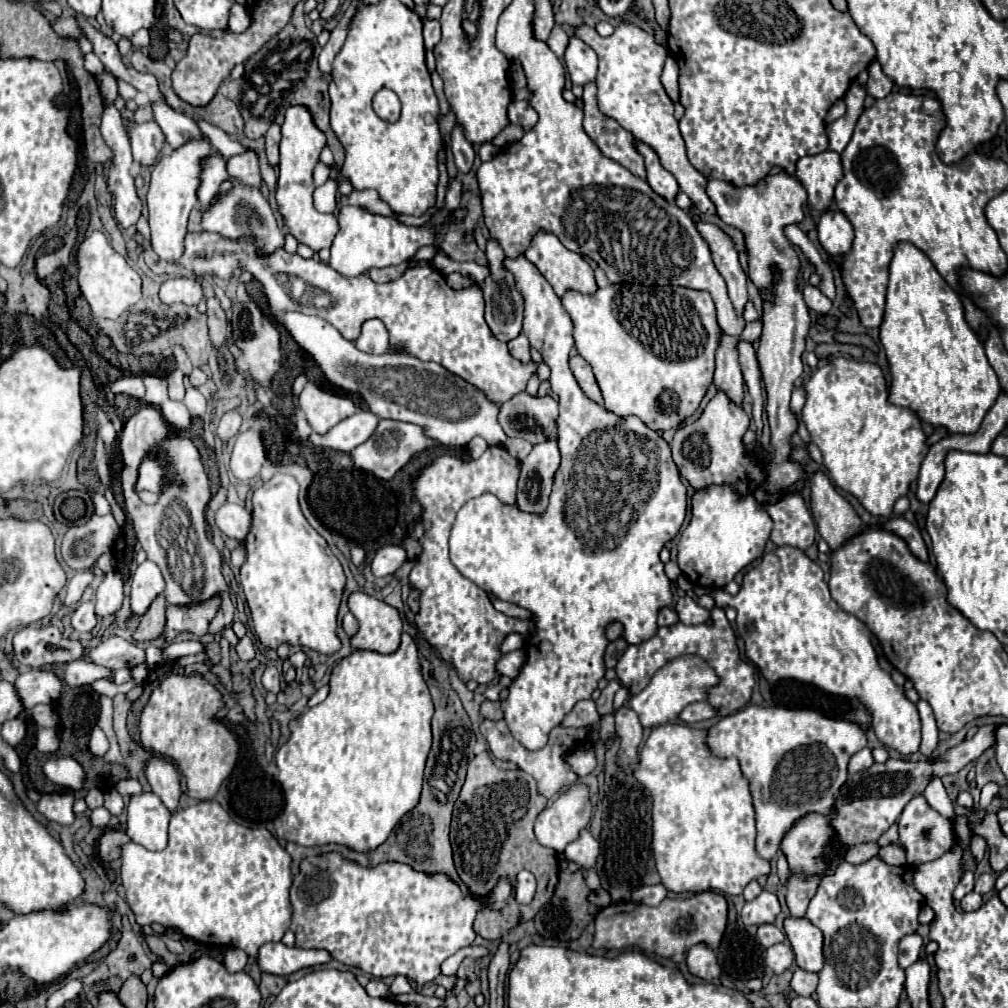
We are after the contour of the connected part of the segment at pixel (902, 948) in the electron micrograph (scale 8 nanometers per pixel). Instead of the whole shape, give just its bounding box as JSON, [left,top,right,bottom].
[899,933,923,969]

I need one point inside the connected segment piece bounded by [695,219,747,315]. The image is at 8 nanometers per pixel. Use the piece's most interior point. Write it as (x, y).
(726, 258)

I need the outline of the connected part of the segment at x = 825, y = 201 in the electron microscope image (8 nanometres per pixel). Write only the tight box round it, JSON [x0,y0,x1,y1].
[797,151,843,211]

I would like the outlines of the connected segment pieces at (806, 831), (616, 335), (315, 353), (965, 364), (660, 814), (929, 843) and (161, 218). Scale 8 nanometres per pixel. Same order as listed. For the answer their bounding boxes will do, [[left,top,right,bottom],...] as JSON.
[[781,813,827,871],[561,283,719,431],[277,311,507,447],[881,243,1001,433],[635,723,771,895],[897,795,955,867],[147,139,213,265]]

